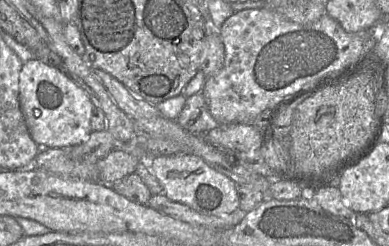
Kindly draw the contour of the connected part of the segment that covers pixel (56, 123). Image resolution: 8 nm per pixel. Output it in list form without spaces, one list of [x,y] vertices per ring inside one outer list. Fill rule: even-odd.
[[[35,58],[23,63],[19,80],[20,107],[33,140],[40,148],[70,148],[86,141],[93,131],[91,116],[94,105],[87,92],[75,83],[63,70]]]

